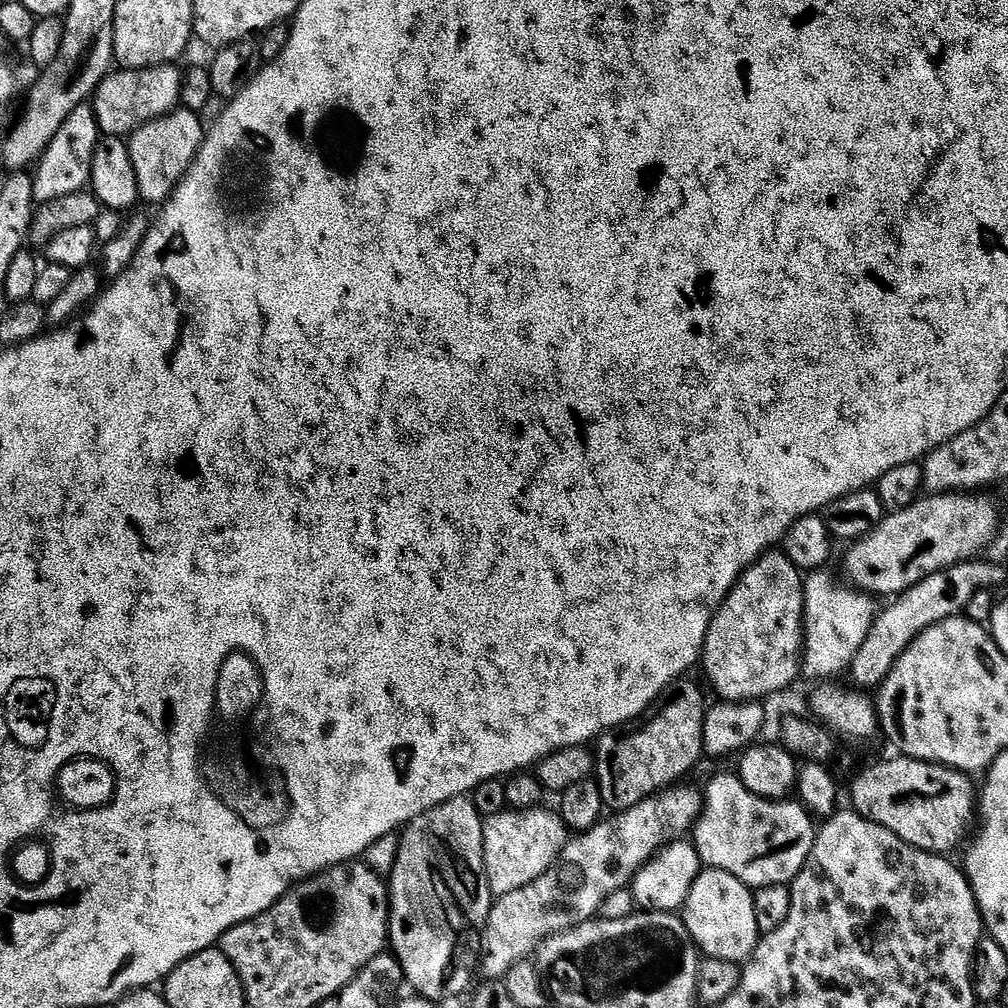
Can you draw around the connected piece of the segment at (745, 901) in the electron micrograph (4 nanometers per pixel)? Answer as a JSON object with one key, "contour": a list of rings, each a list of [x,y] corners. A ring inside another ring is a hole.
{"contour":[[[705,867],[697,873],[684,893],[683,912],[683,931],[689,941],[693,940],[705,952],[705,957],[725,962],[745,959],[749,947],[748,931],[754,928],[750,919],[750,889],[747,884],[734,878],[734,874]]]}

